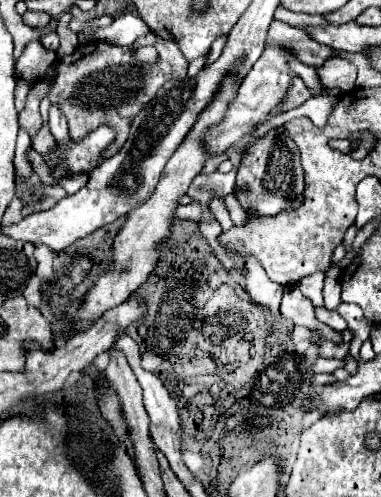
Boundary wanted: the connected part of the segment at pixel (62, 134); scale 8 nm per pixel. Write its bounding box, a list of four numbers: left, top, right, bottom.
[48,106,72,144]

